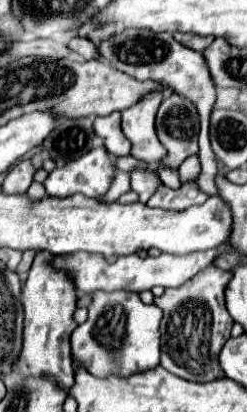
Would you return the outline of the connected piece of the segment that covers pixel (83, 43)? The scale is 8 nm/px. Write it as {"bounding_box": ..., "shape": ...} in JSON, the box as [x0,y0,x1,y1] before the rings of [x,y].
{"bounding_box":[69,37,97,59],"shape":[[[73,37],[71,41],[69,41],[69,49],[73,51],[73,53],[77,53],[79,57],[83,57],[83,59],[91,59],[91,57],[97,57],[95,55],[95,45],[87,39],[87,37]]]}

